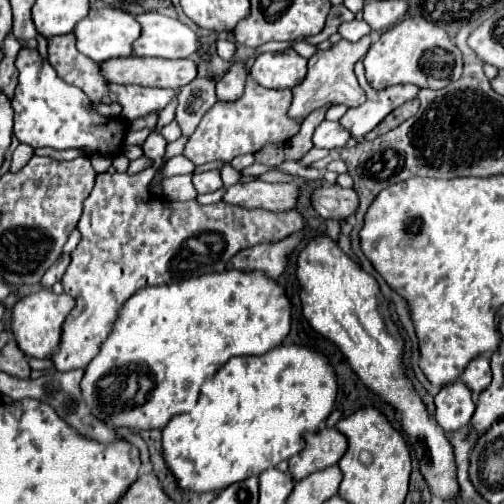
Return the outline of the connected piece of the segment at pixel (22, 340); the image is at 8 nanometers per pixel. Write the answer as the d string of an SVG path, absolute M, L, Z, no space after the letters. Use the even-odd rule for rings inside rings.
M39 290L25 298L21 298L13 306L13 320L11 320L11 332L19 344L19 348L27 356L35 358L49 358L57 352L57 346L61 344L61 326L69 312L73 310L75 300L69 294L55 294L53 290Z

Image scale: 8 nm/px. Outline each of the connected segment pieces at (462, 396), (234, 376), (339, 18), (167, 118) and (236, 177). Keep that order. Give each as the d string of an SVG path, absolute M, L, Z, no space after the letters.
M459 380L449 386L443 386L443 390L435 396L435 406L437 406L435 410L437 422L445 432L465 428L475 412L471 392Z
M281 344L261 356L231 358L201 388L199 400L191 412L173 416L163 428L163 456L183 490L223 490L235 482L259 476L267 468L275 468L281 460L299 454L305 448L303 434L317 432L333 412L337 402L337 374L329 358L301 344Z
M334 5L327 16L326 24L322 32L314 36L307 37L304 40L314 46L317 46L319 43L328 40L332 34L337 33L340 24L353 19L354 14L344 5Z
M176 95L172 101L159 113L159 119L155 129L160 131L163 126L167 125L169 122L175 118L175 110L178 105L178 96Z
M225 164L225 166L221 168L221 178L223 178L223 184L225 184L225 186L231 186L231 184L237 184L237 182L241 180L241 172L233 170L231 164Z

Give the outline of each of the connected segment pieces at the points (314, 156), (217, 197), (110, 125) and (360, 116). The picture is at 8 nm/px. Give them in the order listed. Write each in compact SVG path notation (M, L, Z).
M311 148L301 160L299 160L299 164L301 166L311 166L311 162L315 162L315 160L321 160L321 158L325 158L329 152L327 150L319 150L319 148Z
M223 186L222 188L220 188L219 190L215 192L198 195L196 200L201 205L217 203L222 200L225 190L226 188Z
M23 50L15 62L19 70L19 84L13 94L13 110L15 110L15 136L19 142L29 144L31 148L79 148L85 156L101 154L107 158L117 158L123 152L123 140L129 130L129 122L121 116L109 118L95 110L93 102L85 98L85 92L77 86L63 82L49 62L39 58L37 50Z
M359 60L355 64L355 76L361 84L361 88L367 94L365 104L357 106L357 108L349 108L345 112L345 116L339 120L343 124L345 130L351 132L351 136L355 138L363 138L367 132L371 132L387 114L391 114L395 108L399 108L401 104L413 100L419 92L417 86L413 84L401 84L401 86L389 86L385 90L375 90L369 86L369 82L365 80L365 72L363 72L363 62Z

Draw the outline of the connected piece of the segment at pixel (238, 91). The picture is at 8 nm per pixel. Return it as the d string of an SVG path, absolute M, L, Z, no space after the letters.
M235 62L229 72L217 82L217 98L231 102L243 94L245 80L249 76L249 70L245 68L245 62Z

